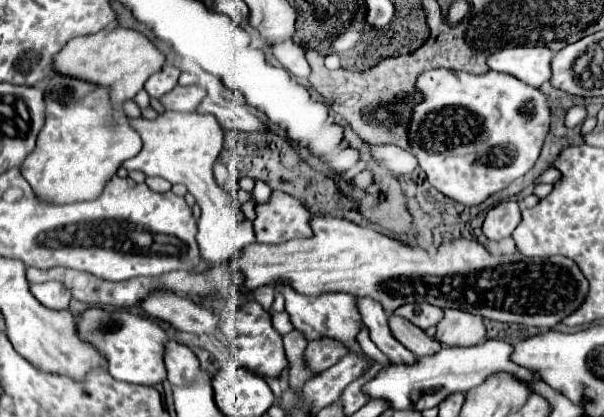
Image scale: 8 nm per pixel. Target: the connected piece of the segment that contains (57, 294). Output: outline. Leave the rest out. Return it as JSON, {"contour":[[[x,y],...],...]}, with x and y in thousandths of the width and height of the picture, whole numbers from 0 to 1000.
{"contour":[[[71,676],[51,681],[51,705],[84,743],[108,743],[118,719],[118,695],[104,686],[104,676]]]}

